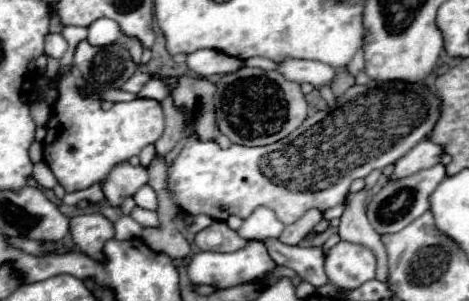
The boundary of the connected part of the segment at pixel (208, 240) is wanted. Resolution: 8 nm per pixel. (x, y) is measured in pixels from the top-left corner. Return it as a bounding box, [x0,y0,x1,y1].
[194,221,248,251]

